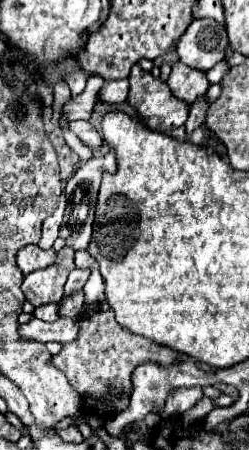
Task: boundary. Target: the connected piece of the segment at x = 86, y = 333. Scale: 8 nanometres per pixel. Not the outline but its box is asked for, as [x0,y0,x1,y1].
[53,309,179,419]

